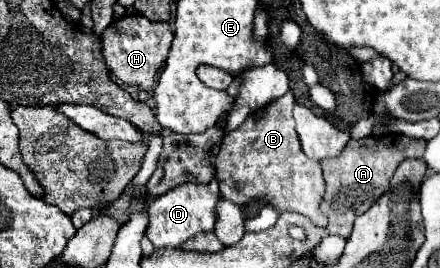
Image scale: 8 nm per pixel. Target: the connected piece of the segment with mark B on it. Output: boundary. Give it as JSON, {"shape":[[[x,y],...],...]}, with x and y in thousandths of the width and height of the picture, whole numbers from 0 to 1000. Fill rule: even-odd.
{"shape":[[[657,340],[589,422],[561,437],[539,481],[520,489],[493,571],[489,660],[502,735],[534,765],[557,765],[570,743],[602,743],[630,795],[684,795],[716,840],[739,847],[743,810],[725,780],[739,720],[739,668],[725,601],[702,593],[684,556],[666,451],[666,392],[670,369]]]}

